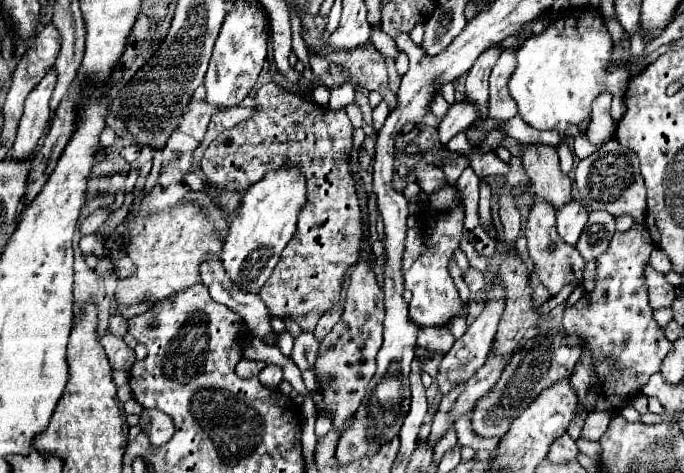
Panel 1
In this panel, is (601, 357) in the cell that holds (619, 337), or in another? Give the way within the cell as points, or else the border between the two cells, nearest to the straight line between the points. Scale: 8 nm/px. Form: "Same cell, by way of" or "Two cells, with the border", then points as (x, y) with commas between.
Same cell, by way of (596, 344)

